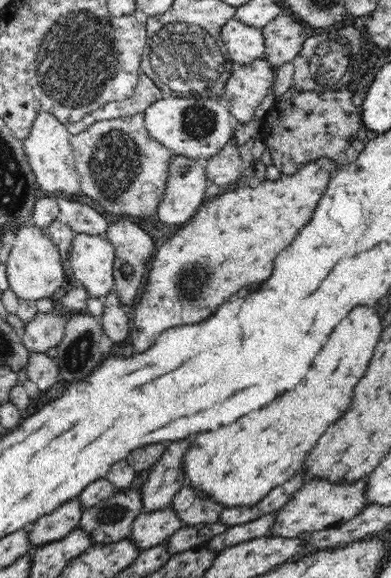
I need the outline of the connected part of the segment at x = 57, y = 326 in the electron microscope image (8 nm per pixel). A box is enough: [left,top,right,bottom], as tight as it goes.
[19,312,67,353]

